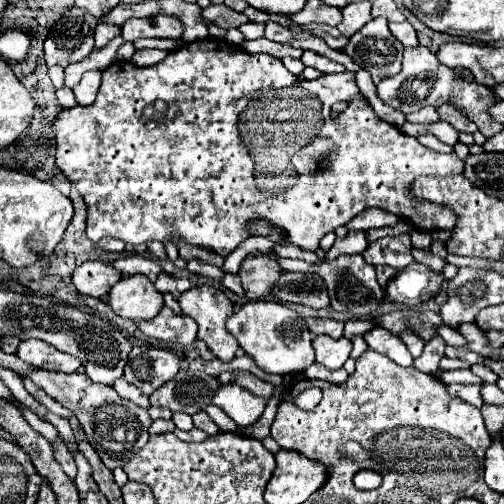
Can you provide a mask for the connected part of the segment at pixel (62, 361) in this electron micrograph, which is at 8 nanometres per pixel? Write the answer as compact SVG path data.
M24 340L18 346L18 358L36 368L62 370L62 372L78 372L82 370L82 362L70 354L62 354L52 344L44 340Z

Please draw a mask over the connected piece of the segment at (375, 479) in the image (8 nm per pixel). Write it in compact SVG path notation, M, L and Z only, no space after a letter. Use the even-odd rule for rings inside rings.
M360 470L354 476L354 486L358 490L374 490L380 486L380 474L376 474L374 470Z

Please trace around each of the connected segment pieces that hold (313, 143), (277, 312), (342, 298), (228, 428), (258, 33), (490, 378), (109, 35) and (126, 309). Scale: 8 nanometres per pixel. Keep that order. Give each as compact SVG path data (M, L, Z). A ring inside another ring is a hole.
M204 38L192 44L186 44L182 48L178 48L176 52L170 52L166 56L166 60L162 60L160 64L148 66L148 68L140 68L132 62L114 62L110 64L104 72L102 72L102 84L98 90L98 98L94 104L90 106L74 106L68 110L62 110L58 114L58 118L54 120L54 138L56 138L56 164L60 166L60 170L64 172L64 176L68 180L72 180L74 188L82 194L86 206L88 206L88 220L86 220L86 234L92 242L98 242L104 236L112 236L118 240L124 240L130 246L140 246L152 240L158 242L170 242L172 236L178 236L182 240L186 240L188 244L196 244L196 246L204 246L204 248L212 248L214 252L218 252L220 256L228 256L240 242L244 242L248 238L248 228L246 224L250 220L256 218L264 218L270 220L272 224L276 224L278 228L282 228L286 232L286 238L296 244L302 246L306 250L316 250L320 240L336 230L338 226L348 224L354 216L358 216L360 212L368 210L368 208L382 208L386 212L396 214L402 220L410 220L422 226L416 226L418 230L424 232L434 232L434 230L452 230L456 224L456 216L452 216L450 208L438 206L438 204L424 204L424 200L416 200L410 196L410 184L412 180L416 180L416 176L450 176L450 174L460 174L464 170L462 160L450 152L450 154L440 154L434 152L430 148L424 148L422 144L416 142L416 138L402 134L398 128L386 124L384 120L380 120L374 110L366 104L366 100L362 98L362 94L358 92L358 86L354 82L354 74L352 72L342 72L342 74L322 74L316 80L302 80L294 74L290 74L284 64L268 54L248 54L242 48L234 48L218 38ZM296 84L300 84L300 88L304 88L304 92L312 92L312 96L316 96L316 100L320 100L320 116L324 116L324 128L320 128L320 132L316 132L316 136L312 136L312 140L308 140L308 148L304 148L304 152L300 152L300 180L296 180L296 184L290 186L288 180L284 180L286 170L278 166L276 162L276 154L274 148L270 144L272 134L266 128L260 128L260 106L264 104L264 96L266 92L282 92L282 88L296 88ZM338 100L348 100L352 102L344 114L332 118L330 116L330 106L332 102ZM324 156L334 156L340 162L340 168L328 168L328 170L320 170L318 168L318 160L322 160Z
M268 300L246 302L240 306L238 312L234 312L228 318L226 328L244 348L244 352L252 356L260 368L264 368L264 372L270 374L304 372L314 362L314 350L310 344L312 336L306 328L306 322L294 310L280 302Z
M350 254L350 256L338 256L332 262L316 262L316 264L308 264L304 260L286 260L286 258L278 258L280 266L288 272L304 272L304 274L316 274L324 280L326 290L330 294L330 306L338 312L348 314L350 318L370 318L374 316L376 308L382 302L382 286L376 282L376 270L372 264L368 264L364 260L362 254Z
M208 406L206 408L206 412L208 412L208 416L218 424L218 428L222 432L237 432L238 426L220 410L220 408L216 408L216 406Z
M254 22L242 24L240 26L240 32L244 34L246 40L256 40L256 38L262 38L264 36L264 24L254 24Z
M474 364L474 366L470 366L470 370L472 370L482 382L490 382L490 384L494 384L494 382L498 380L498 376L496 376L490 368L486 368L486 366L482 366L482 364Z
M100 22L96 26L96 50L102 48L106 42L110 42L114 36L120 36L122 34L122 28L120 26L112 26L112 24L106 24L106 22Z
M126 276L112 286L108 292L110 308L128 320L140 322L154 318L162 306L162 294L154 288L154 284L146 276Z

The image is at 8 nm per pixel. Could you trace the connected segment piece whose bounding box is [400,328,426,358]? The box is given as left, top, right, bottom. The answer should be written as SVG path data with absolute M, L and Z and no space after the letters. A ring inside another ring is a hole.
M406 328L406 330L400 334L400 338L404 340L404 344L408 346L408 350L410 350L410 354L412 354L414 358L418 358L418 356L422 354L426 342L424 342L412 328Z

